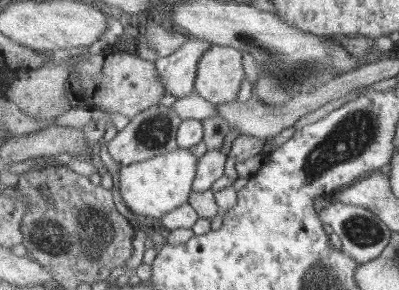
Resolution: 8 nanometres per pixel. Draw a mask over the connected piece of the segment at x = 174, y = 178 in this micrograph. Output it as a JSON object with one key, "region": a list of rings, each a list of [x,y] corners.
{"region":[[[187,148],[163,154],[144,162],[120,168],[120,188],[128,207],[140,219],[152,216],[159,220],[169,212],[190,203],[198,176],[200,158]]]}

